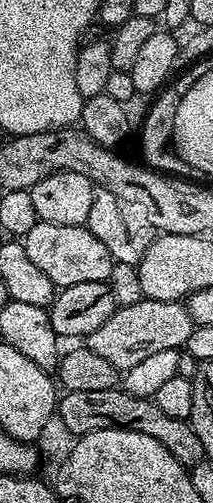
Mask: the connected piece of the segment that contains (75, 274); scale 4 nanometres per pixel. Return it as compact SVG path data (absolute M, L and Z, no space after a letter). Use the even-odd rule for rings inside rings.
M38 222L30 234L22 237L22 243L26 255L50 277L57 289L78 286L78 282L105 282L114 263L106 246L82 224L54 226L50 222Z

